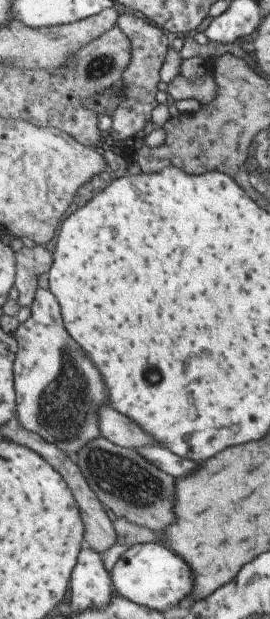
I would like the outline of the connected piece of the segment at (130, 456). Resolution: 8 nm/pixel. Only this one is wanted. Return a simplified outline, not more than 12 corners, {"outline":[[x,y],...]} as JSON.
{"outline":[[99,435],[74,460],[100,503],[157,534],[175,478]]}

